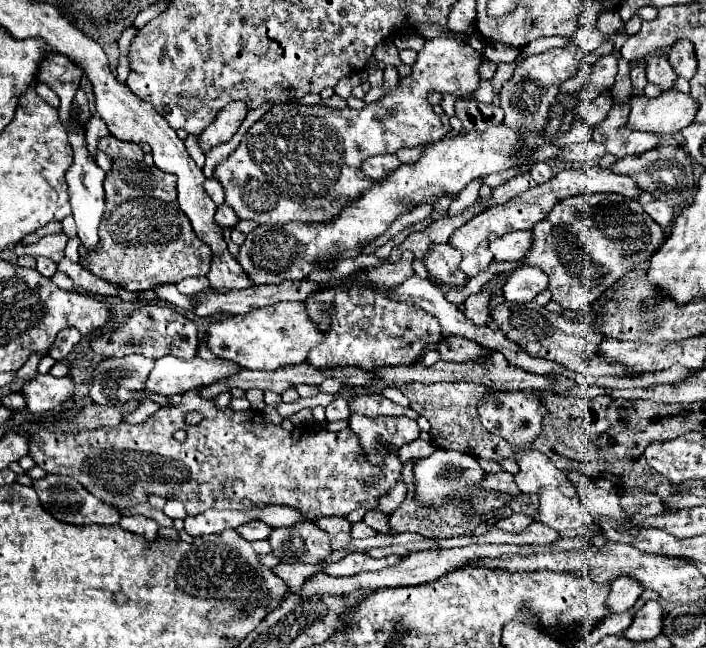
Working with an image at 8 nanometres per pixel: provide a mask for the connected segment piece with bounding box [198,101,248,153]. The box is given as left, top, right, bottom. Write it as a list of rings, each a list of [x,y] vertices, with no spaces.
[[[234,101],[234,103],[226,105],[226,109],[222,109],[222,113],[218,113],[218,117],[214,119],[214,125],[210,125],[210,129],[204,129],[198,135],[198,143],[204,147],[204,153],[208,153],[212,147],[232,139],[232,135],[236,133],[236,129],[240,127],[242,119],[248,113],[246,109],[248,109],[246,103]]]

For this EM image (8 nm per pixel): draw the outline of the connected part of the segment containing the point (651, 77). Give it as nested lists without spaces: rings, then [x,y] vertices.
[[[656,55],[656,57],[646,57],[648,69],[646,69],[646,79],[648,83],[660,87],[662,91],[672,91],[678,75],[668,63],[666,55]]]

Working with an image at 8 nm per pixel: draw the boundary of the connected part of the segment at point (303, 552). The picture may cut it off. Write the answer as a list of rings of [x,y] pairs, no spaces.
[[[314,523],[278,527],[268,543],[280,563],[320,563],[330,555],[330,537]]]

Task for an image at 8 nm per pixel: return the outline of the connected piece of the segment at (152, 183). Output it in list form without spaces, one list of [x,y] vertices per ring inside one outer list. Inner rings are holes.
[[[116,159],[112,173],[108,173],[104,179],[104,193],[106,193],[106,211],[102,215],[98,229],[100,249],[98,253],[90,251],[88,263],[80,261],[82,267],[130,291],[146,291],[162,283],[180,283],[188,277],[202,277],[208,273],[212,257],[210,247],[206,247],[206,243],[202,243],[196,237],[188,217],[178,209],[176,177],[172,173],[162,173],[158,167],[146,167],[142,161]]]

